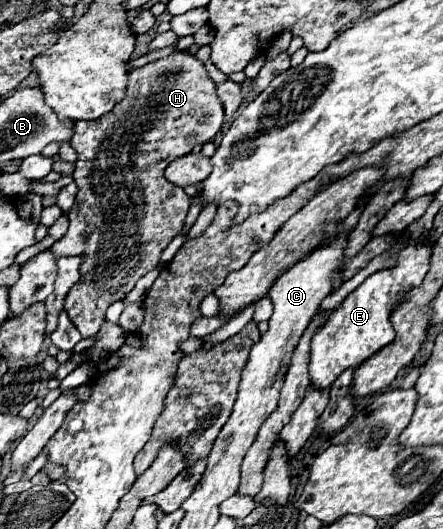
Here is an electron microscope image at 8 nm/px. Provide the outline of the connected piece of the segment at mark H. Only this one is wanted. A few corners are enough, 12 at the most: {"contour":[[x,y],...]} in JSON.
{"contour":[[205,65],[133,69],[75,123],[79,193],[51,251],[85,257],[85,339],[159,265],[191,199],[165,167],[219,133]]}

